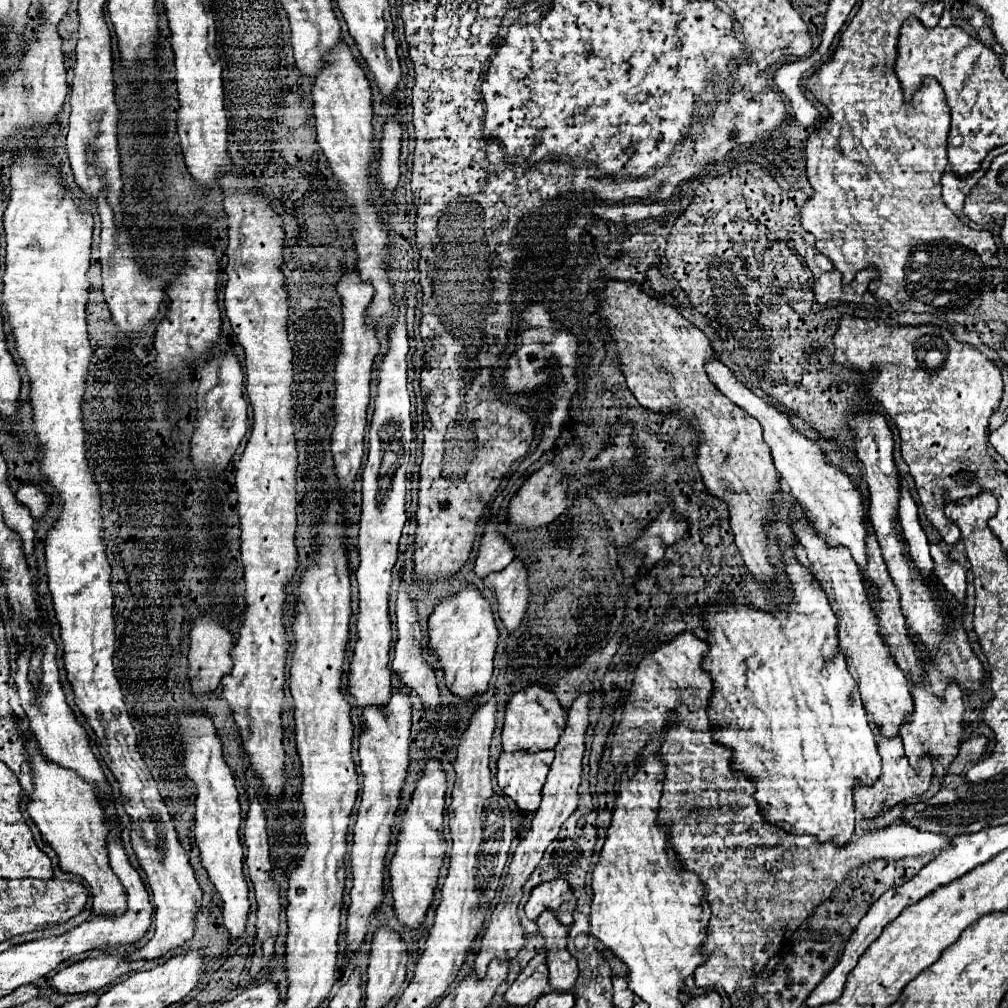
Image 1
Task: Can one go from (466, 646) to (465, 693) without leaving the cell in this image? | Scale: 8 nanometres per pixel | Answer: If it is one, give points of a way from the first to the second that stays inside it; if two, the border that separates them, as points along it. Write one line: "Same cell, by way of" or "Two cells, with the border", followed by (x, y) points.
Same cell, by way of (466, 668)

